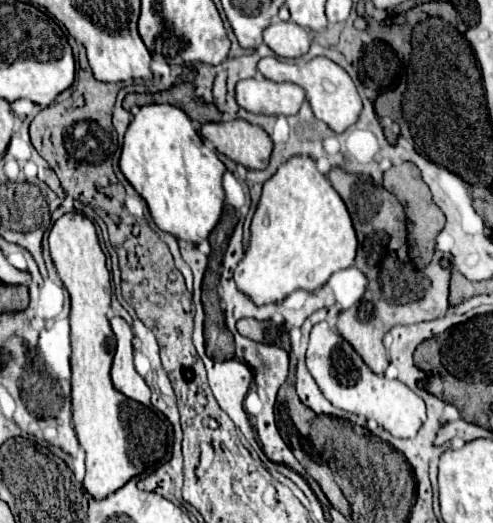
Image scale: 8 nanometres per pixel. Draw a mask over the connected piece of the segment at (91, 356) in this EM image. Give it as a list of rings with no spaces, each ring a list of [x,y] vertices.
[[[77,212],[63,214],[53,222],[49,232],[49,250],[57,274],[70,296],[71,402],[75,432],[87,454],[83,486],[93,498],[101,500],[109,492],[121,488],[125,480],[143,472],[147,464],[163,458],[167,420],[153,408],[125,398],[109,380],[109,368],[115,354],[115,334],[107,320],[111,304],[111,274],[93,222]]]

